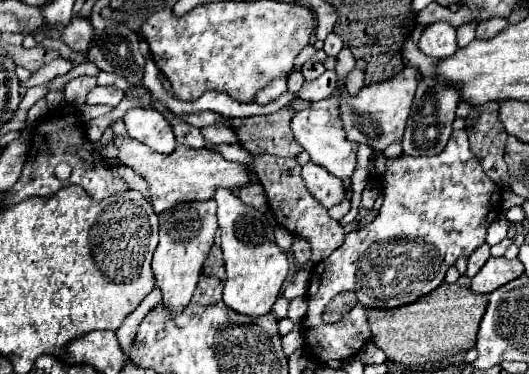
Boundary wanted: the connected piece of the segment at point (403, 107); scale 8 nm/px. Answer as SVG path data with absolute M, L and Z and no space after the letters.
M404 67L392 81L380 81L376 85L364 85L356 95L350 95L346 87L338 91L338 105L340 105L340 119L344 123L344 133L354 143L372 145L376 151L386 149L390 143L402 139L406 119L412 107L414 91L416 91L416 69Z

